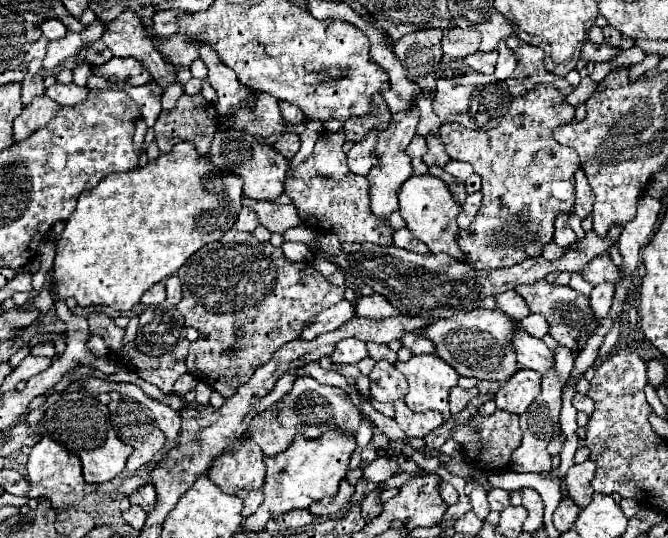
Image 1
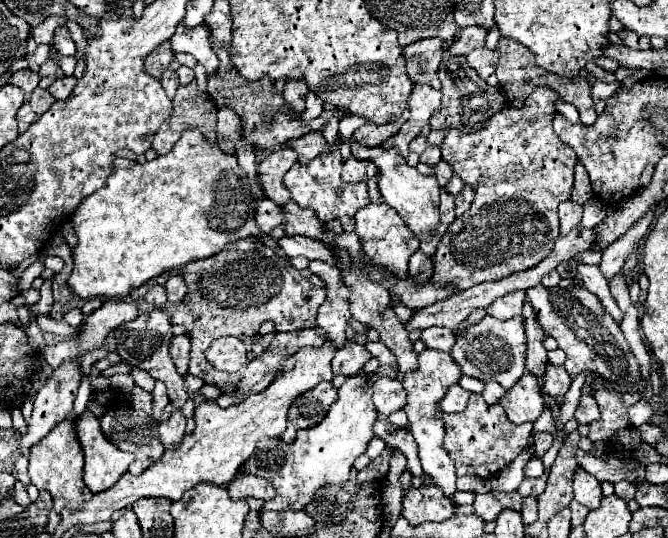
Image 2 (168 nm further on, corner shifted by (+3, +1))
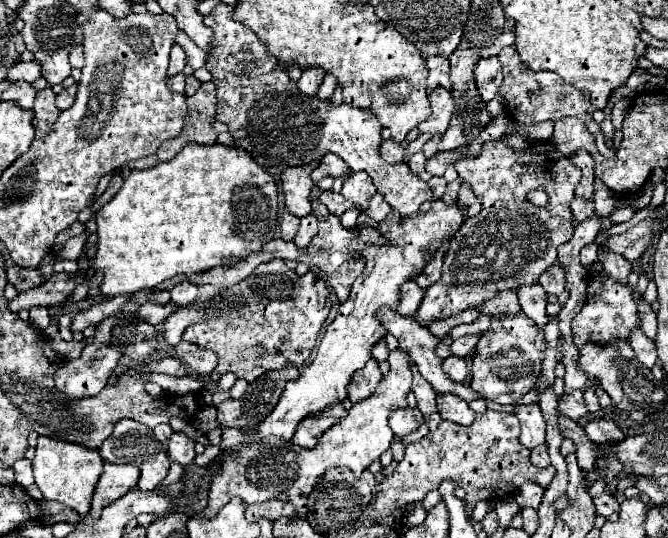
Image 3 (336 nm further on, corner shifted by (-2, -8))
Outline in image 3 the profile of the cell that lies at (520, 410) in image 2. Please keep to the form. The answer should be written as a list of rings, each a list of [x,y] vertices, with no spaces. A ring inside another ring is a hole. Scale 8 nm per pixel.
[[[519,404],[515,406],[515,416],[521,422],[521,444],[525,448],[535,448],[545,444],[545,418],[537,404]]]

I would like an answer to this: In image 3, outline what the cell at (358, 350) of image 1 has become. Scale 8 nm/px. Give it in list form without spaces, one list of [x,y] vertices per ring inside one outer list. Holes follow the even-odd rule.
[[[371,358],[365,364],[365,368],[361,368],[359,372],[355,372],[355,376],[351,378],[351,384],[347,386],[347,392],[349,392],[351,402],[357,402],[357,400],[367,398],[375,390],[375,386],[379,384],[379,380],[381,380],[379,364],[375,362],[375,358]]]

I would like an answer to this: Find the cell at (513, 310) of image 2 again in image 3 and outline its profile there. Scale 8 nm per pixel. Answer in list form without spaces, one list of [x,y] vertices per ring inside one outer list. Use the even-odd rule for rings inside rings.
[[[515,290],[501,292],[499,296],[481,304],[481,312],[485,316],[491,316],[491,318],[495,318],[495,316],[515,316],[515,312],[519,312],[519,310],[521,310],[521,306],[519,306]]]

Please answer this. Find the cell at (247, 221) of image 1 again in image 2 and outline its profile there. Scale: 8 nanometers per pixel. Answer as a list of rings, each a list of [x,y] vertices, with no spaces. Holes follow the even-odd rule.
[[[262,199],[258,203],[258,227],[264,235],[268,235],[274,227],[278,227],[282,221],[284,221],[284,213],[282,213],[282,207],[270,199]]]

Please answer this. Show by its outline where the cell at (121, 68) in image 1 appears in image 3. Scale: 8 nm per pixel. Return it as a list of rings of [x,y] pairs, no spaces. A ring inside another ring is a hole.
[[[175,44],[175,46],[171,48],[171,62],[169,62],[169,68],[167,68],[167,76],[171,78],[171,76],[183,72],[185,64],[187,64],[187,60],[185,60],[185,52],[183,52],[183,48],[181,48],[179,44]]]

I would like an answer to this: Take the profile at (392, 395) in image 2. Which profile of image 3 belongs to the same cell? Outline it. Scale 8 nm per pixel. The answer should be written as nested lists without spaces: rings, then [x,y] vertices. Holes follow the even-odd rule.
[[[395,408],[395,412],[391,412],[389,416],[389,424],[395,436],[407,436],[409,432],[417,430],[419,424],[423,422],[423,414],[419,412],[419,408]]]

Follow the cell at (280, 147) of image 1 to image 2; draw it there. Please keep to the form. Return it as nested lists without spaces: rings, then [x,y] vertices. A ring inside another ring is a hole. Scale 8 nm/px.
[[[322,133],[304,135],[302,139],[296,139],[294,143],[290,143],[290,147],[294,151],[298,151],[298,163],[300,165],[308,165],[314,157],[318,157],[320,153],[324,153],[328,149],[326,139],[324,139]]]

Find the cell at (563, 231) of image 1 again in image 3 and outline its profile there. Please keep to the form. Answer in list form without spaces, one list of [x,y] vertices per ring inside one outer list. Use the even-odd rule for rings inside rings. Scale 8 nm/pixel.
[[[575,198],[571,202],[571,212],[573,212],[573,226],[579,226],[583,220],[593,216],[593,200]]]

